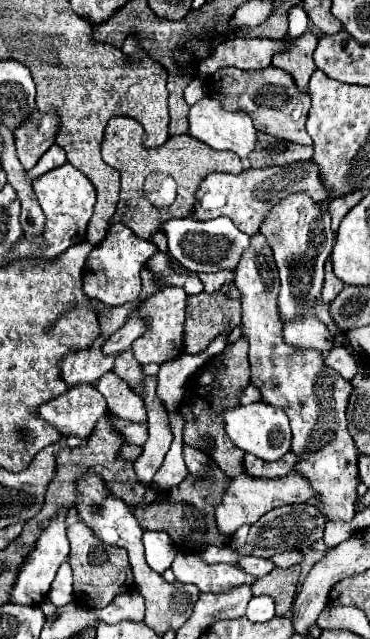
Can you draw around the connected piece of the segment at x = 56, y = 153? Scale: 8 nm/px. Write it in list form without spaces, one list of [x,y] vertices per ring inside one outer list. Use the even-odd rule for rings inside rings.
[[[53,144],[51,150],[47,150],[47,152],[39,158],[39,162],[35,164],[35,168],[33,168],[31,172],[27,172],[27,174],[29,174],[29,178],[33,180],[33,178],[41,176],[43,172],[49,172],[49,170],[53,170],[53,168],[65,164],[65,162],[67,162],[67,158],[65,158],[65,150],[59,148],[57,144]]]

